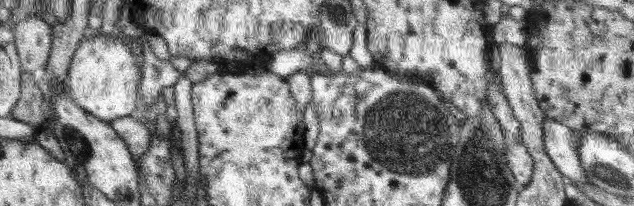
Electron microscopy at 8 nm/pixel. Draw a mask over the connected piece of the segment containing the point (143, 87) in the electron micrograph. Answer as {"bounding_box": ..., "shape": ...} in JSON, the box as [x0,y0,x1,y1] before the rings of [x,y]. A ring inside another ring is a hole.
{"bounding_box":[138,42,183,106],"shape":[[[143,42],[142,79],[138,86],[140,104],[142,106],[152,106],[161,97],[161,90],[165,86],[174,86],[177,79],[183,73],[175,70],[168,61],[161,61],[150,50],[147,43]]]}

